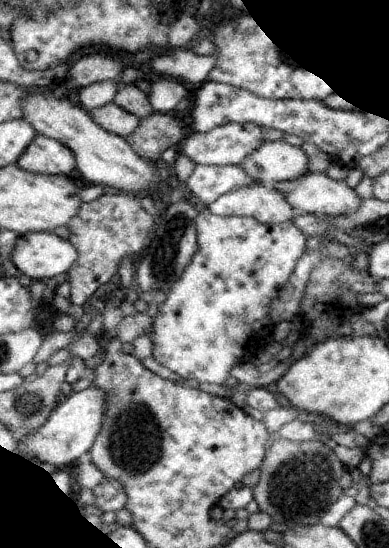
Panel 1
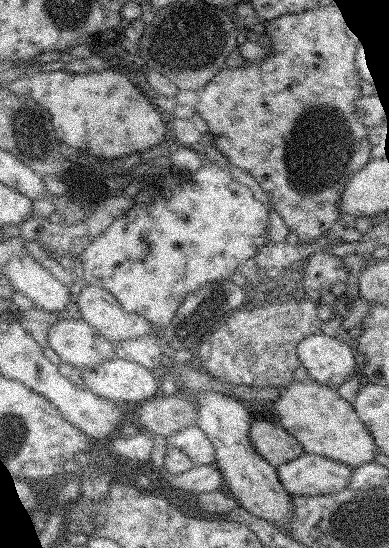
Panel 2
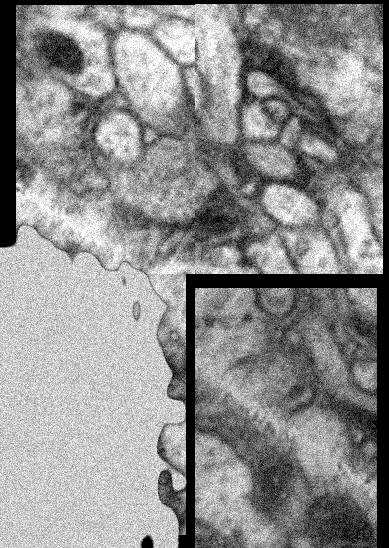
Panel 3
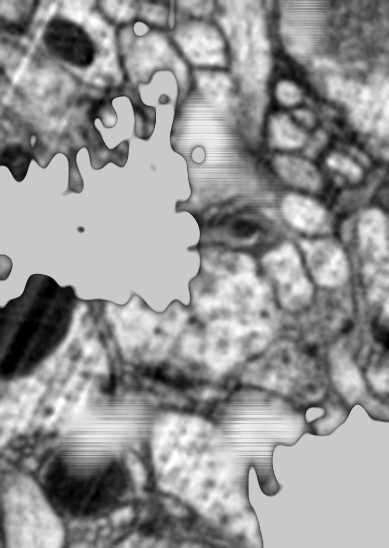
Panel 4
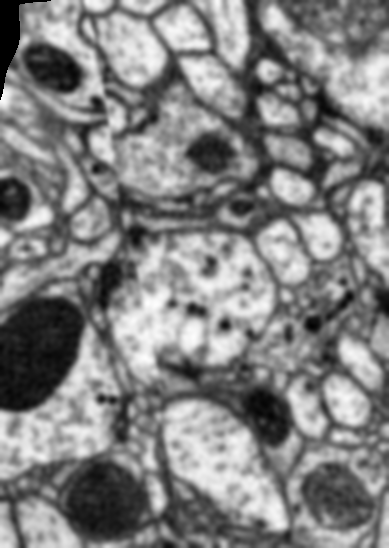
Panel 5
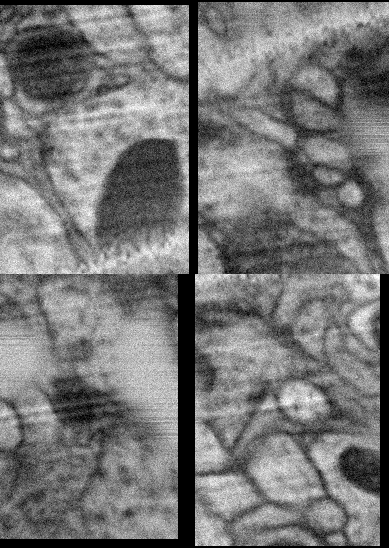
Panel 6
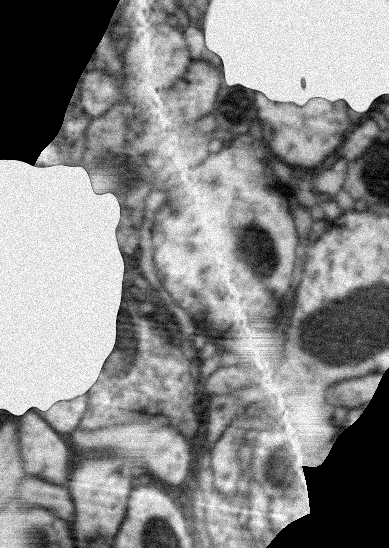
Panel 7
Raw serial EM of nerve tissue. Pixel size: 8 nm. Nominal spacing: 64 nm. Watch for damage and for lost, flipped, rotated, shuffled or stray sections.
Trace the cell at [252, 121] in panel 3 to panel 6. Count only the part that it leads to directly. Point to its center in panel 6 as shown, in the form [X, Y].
[332, 151]

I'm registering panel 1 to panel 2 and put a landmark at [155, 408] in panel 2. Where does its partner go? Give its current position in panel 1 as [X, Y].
[172, 136]

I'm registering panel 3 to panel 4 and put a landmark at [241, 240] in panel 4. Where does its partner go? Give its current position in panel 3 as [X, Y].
[224, 234]

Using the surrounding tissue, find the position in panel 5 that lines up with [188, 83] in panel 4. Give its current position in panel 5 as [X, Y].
[170, 68]

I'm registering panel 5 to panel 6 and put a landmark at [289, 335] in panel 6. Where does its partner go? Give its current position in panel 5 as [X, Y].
[113, 211]

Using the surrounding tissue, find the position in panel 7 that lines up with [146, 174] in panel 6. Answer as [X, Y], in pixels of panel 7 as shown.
[381, 314]

